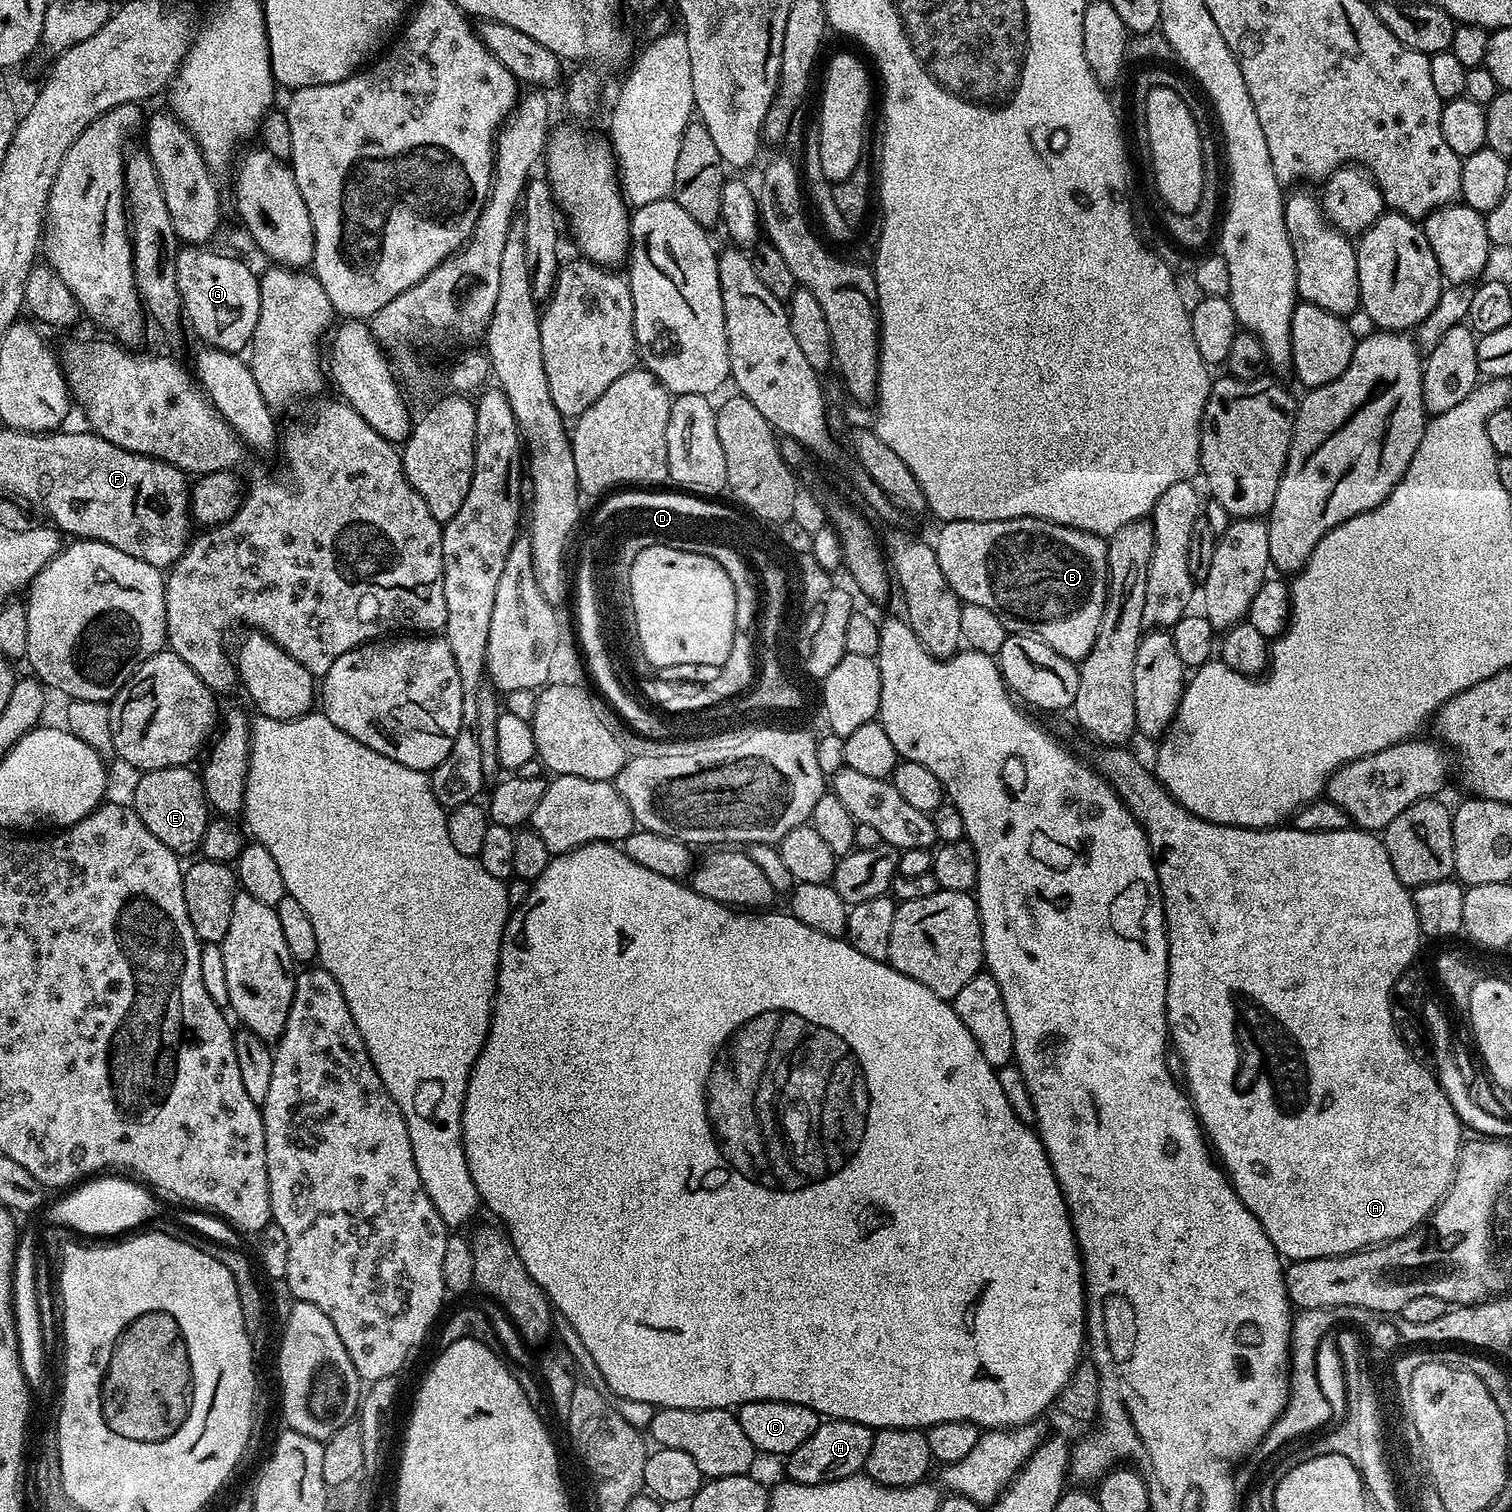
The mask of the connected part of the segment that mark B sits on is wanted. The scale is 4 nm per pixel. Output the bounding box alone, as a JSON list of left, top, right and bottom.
[934,516,1108,662]

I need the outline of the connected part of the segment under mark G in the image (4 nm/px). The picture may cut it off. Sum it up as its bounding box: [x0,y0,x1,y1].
[177,246,260,353]

